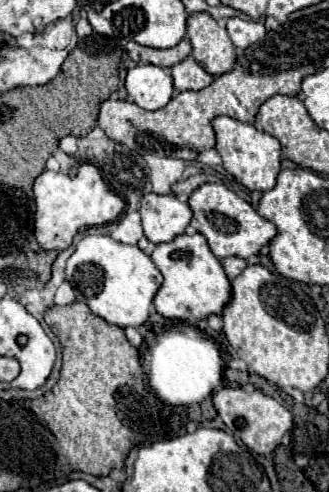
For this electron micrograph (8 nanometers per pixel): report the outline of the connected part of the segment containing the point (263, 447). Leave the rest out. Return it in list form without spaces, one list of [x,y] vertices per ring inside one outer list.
[[[223,387],[213,395],[213,405],[217,409],[217,413],[221,415],[223,423],[227,425],[227,429],[239,437],[251,451],[259,453],[259,455],[269,455],[273,453],[273,449],[281,443],[281,437],[291,429],[293,419],[291,413],[273,397],[261,393],[261,391],[243,391],[241,387]]]

